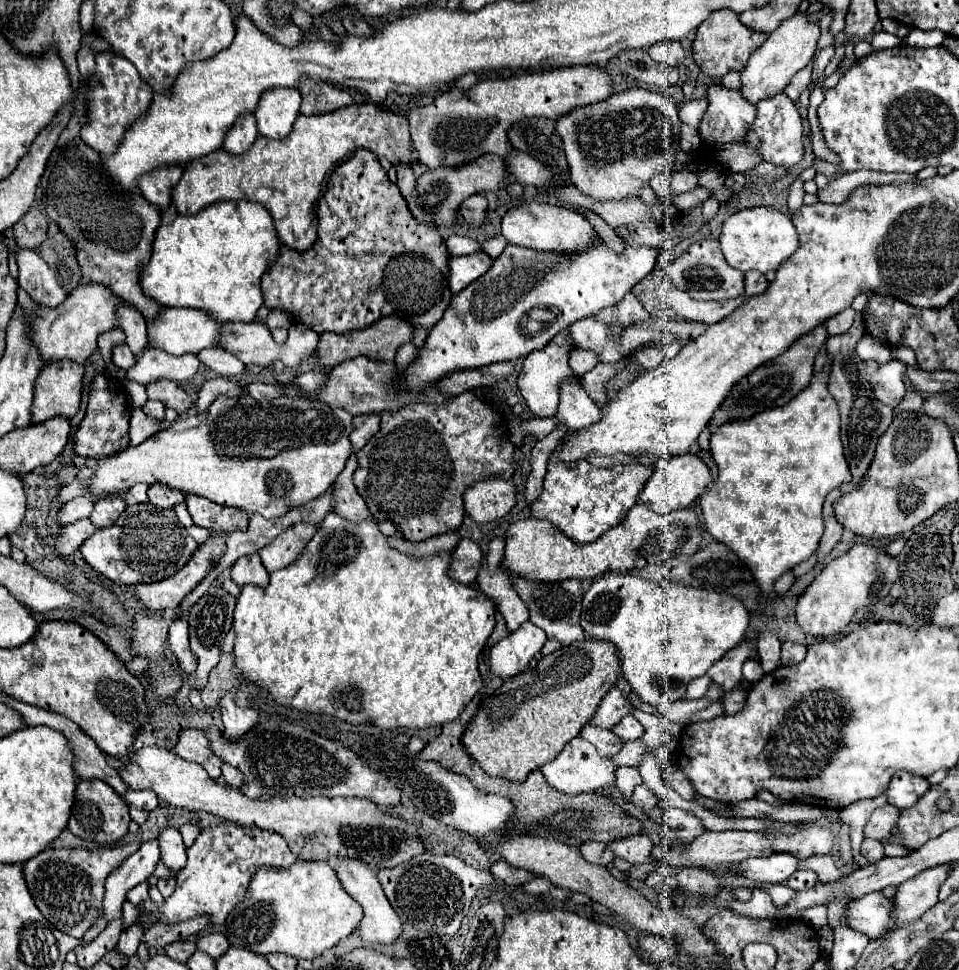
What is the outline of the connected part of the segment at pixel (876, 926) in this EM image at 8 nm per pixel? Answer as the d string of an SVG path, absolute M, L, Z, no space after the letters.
M870 892L850 902L850 910L846 910L846 922L850 922L854 930L874 940L888 930L888 922L892 922L892 910L894 904L890 898L886 898L882 892Z

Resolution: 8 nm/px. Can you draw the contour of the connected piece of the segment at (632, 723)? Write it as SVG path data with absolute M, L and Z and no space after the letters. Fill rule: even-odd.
M628 714L626 718L622 718L622 720L612 728L612 732L614 732L618 738L622 738L624 742L628 742L628 740L638 740L638 738L644 734L644 728L642 728L642 724L640 724L632 714Z

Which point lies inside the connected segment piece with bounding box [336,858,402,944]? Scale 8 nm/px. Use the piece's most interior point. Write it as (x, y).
(380, 924)

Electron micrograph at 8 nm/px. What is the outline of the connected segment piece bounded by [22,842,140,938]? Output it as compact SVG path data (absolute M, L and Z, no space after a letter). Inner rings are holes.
M138 842L114 848L46 848L22 866L26 886L42 916L60 932L82 938L82 934L102 916L102 898L106 876L116 870L130 854L140 848Z

